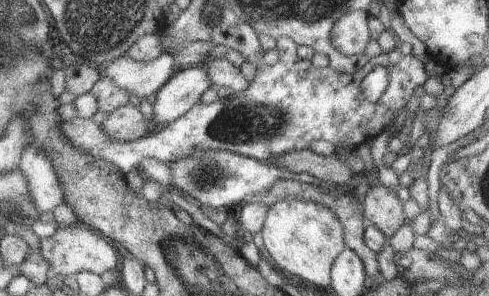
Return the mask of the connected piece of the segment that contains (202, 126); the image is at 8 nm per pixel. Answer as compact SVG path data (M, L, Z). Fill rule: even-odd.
M280 36L275 39L276 51L278 52L278 61L267 66L265 63L258 67L252 81L248 87L242 91L232 93L227 98L218 98L211 104L193 105L184 115L171 121L162 129L151 130L142 138L131 142L121 142L114 140L99 129L99 125L91 121L90 118L75 117L70 121L60 123L60 133L66 135L68 141L76 149L80 149L84 154L89 155L95 160L104 160L113 163L123 174L132 168L136 168L138 162L145 157L155 159L157 162L174 161L175 159L187 156L192 152L201 152L204 150L224 150L251 158L256 158L264 162L271 158L277 158L286 152L300 151L309 149L313 141L324 140L335 145L352 144L353 146L362 145L376 137L387 127L386 123L392 119L392 115L400 111L406 105L406 102L416 92L414 89L426 81L427 76L424 72L423 63L410 54L402 56L396 64L388 62L387 55L381 53L377 57L370 58L366 65L363 65L353 74L343 74L332 69L329 65L321 68L314 67L310 60L303 60L298 57L297 45L292 39L286 36ZM376 65L382 65L388 71L388 81L379 99L375 103L370 103L360 90L360 81Z

